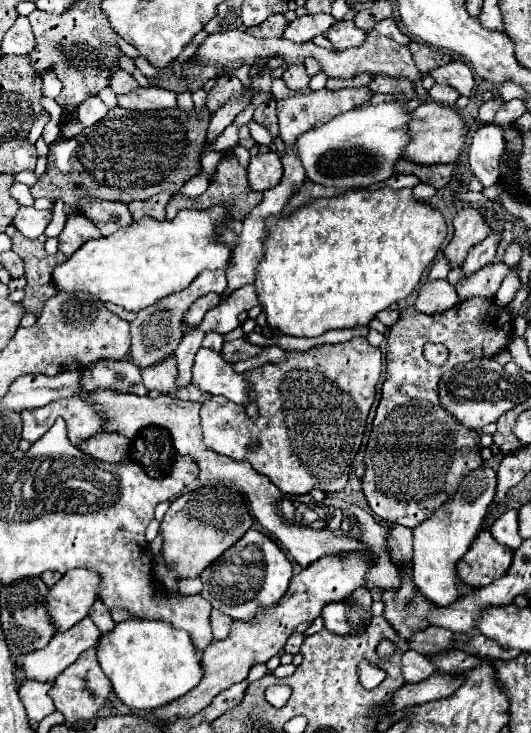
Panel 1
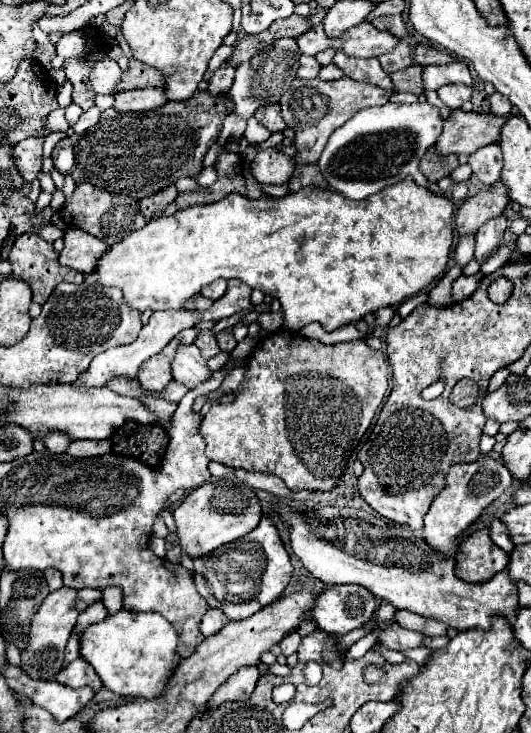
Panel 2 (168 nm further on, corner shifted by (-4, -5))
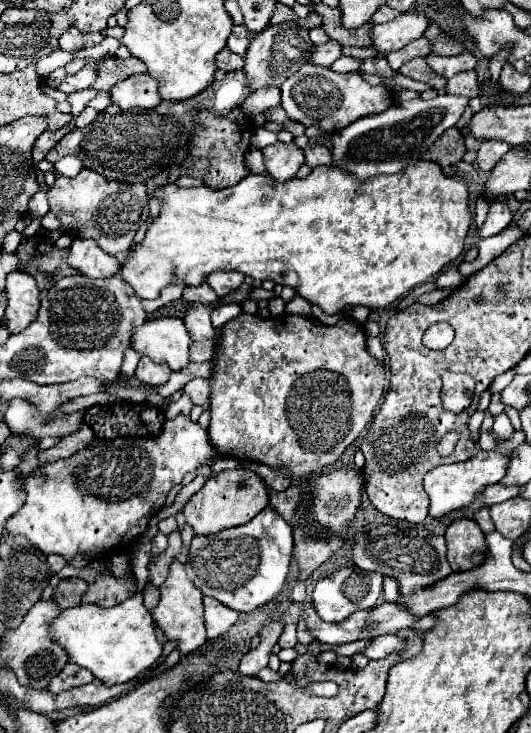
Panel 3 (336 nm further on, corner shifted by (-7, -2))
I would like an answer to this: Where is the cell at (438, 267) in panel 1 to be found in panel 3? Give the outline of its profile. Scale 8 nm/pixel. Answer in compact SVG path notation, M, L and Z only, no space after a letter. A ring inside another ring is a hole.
M481 195L481 197L477 199L477 207L475 207L475 225L477 225L477 227L481 227L481 223L485 221L487 211L489 211L489 199Z

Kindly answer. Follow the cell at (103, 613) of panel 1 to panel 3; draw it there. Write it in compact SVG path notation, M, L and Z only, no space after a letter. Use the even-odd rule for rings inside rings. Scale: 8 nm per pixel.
M79 577L61 579L59 585L53 589L53 599L59 603L59 607L73 607L81 603L81 595L87 591L87 583Z

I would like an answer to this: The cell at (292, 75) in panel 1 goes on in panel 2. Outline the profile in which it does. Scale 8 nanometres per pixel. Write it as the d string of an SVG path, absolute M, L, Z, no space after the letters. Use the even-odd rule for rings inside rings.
M306 54L300 56L300 66L298 66L298 72L296 72L298 78L306 78L306 80L316 78L318 70L320 70L320 64L316 62L314 56L306 56Z

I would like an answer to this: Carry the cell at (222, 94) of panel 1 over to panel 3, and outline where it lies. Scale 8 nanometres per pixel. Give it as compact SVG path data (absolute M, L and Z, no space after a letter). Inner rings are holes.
M223 49L223 51L217 53L217 67L219 67L221 71L225 71L225 73L235 71L235 69L243 69L243 65L245 65L243 57L231 53L229 49Z

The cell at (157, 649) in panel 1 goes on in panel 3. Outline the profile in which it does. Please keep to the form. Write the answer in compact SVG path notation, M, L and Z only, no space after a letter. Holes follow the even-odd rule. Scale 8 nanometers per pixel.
M143 539L137 545L131 559L133 575L139 585L139 591L133 597L109 609L97 607L97 605L69 607L69 609L63 609L51 621L51 639L65 649L65 653L69 655L69 661L89 669L107 687L135 679L137 675L153 667L155 661L161 657L163 647L155 637L153 619L147 613L143 602L143 593L149 583L149 561L151 561L151 539Z

